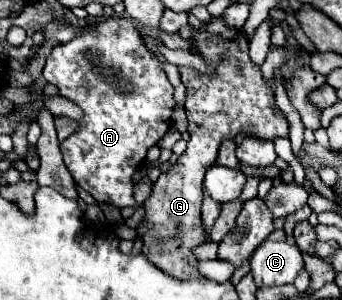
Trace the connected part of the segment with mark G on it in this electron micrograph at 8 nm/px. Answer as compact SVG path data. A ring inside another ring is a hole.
M213 18L213 22L205 24L193 34L191 44L191 50L201 54L217 70L217 76L209 78L191 68L181 68L181 80L187 86L185 110L191 140L187 142L187 150L179 156L179 160L171 164L171 168L153 184L153 192L143 204L145 218L135 228L137 238L143 240L141 252L151 260L151 264L163 268L163 272L175 276L177 280L203 278L197 270L197 258L193 256L193 248L207 242L201 222L201 186L207 168L217 160L221 140L235 138L241 130L263 140L273 140L279 136L285 138L289 134L289 124L283 112L275 106L273 80L265 82L259 66L249 60L249 42L245 40L243 32L229 28L221 18Z

